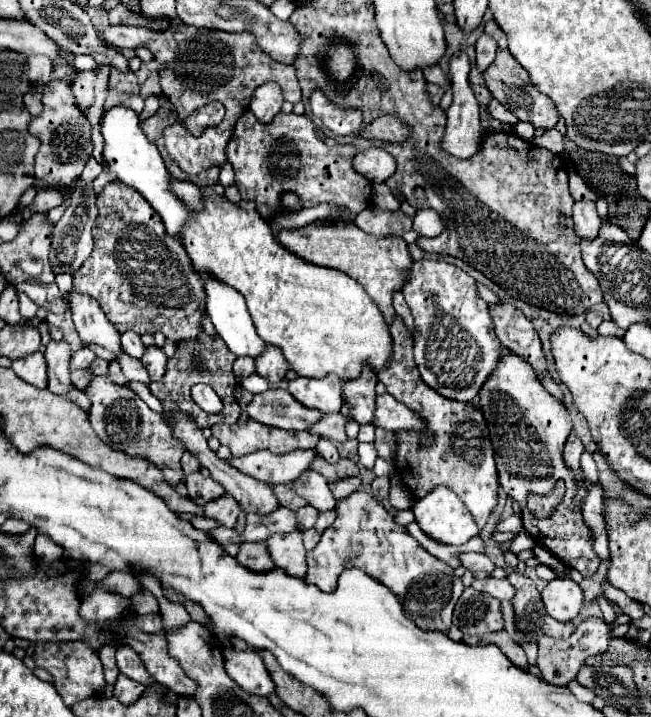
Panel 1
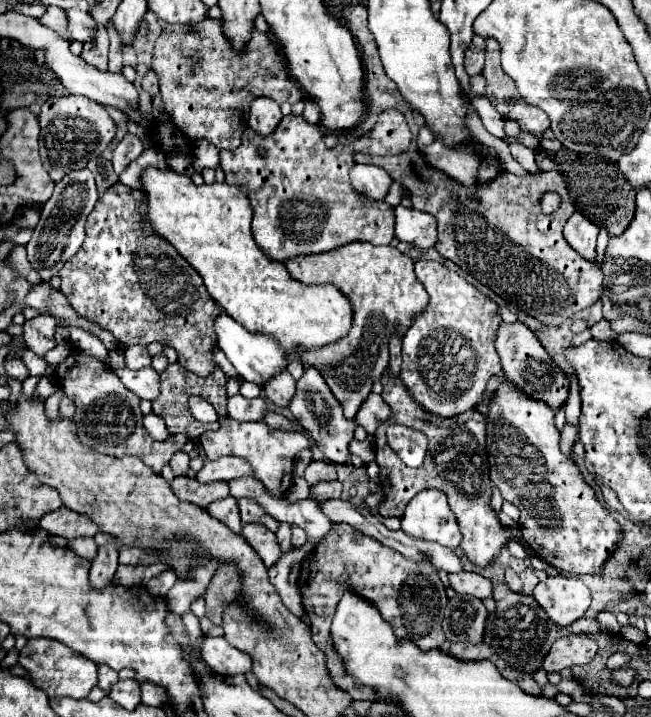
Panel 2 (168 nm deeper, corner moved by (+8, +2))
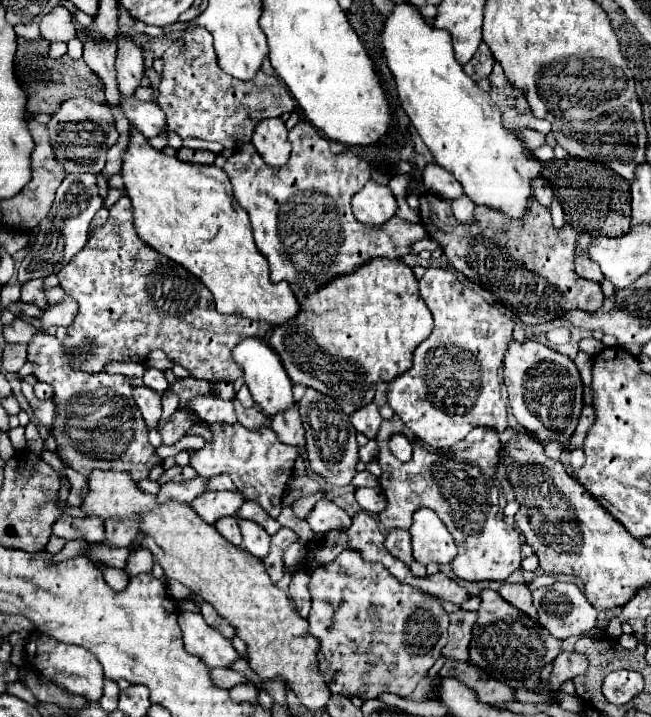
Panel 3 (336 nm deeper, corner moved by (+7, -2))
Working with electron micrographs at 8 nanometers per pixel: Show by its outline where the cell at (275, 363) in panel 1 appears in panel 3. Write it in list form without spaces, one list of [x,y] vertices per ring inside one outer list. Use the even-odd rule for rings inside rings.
[[[297,407],[287,409],[287,413],[279,413],[275,421],[271,421],[271,429],[277,433],[279,441],[285,445],[293,445],[303,453],[305,449],[305,431],[303,431],[303,421],[299,417]]]

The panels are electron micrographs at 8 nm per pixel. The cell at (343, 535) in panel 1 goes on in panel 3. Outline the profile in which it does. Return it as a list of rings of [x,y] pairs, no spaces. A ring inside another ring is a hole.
[[[345,549],[331,565],[323,565],[315,573],[311,573],[309,593],[309,629],[311,635],[321,643],[319,671],[325,677],[331,693],[369,699],[375,693],[387,689],[389,693],[395,693],[399,697],[409,697],[417,683],[441,657],[441,649],[447,643],[449,615],[441,607],[441,601],[437,597],[427,597],[423,591],[411,585],[395,581],[395,577],[391,577],[391,573],[383,569],[383,565],[365,563],[353,549]]]

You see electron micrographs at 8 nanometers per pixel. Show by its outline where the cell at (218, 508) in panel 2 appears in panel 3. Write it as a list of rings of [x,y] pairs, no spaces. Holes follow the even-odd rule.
[[[225,517],[223,521],[217,521],[217,531],[231,543],[231,545],[235,545],[235,547],[243,547],[243,537],[241,537],[241,533],[239,533],[239,527],[237,527],[237,519],[233,519],[233,517]]]

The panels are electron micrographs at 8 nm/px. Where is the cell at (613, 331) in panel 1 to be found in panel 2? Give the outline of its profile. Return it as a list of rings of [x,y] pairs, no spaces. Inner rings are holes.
[[[605,319],[599,321],[596,325],[592,325],[590,333],[592,333],[594,339],[599,341],[614,341],[616,339],[616,333],[612,331],[610,323]]]

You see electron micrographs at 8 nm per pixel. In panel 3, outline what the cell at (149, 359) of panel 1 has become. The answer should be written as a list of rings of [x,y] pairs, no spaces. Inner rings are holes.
[[[135,387],[133,397],[135,397],[135,403],[143,415],[147,431],[157,429],[157,423],[161,419],[161,397],[149,387]]]

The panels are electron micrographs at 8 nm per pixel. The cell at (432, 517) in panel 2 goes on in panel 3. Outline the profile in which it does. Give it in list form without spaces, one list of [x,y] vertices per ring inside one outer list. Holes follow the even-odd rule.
[[[419,509],[415,513],[409,533],[413,537],[413,557],[423,565],[445,565],[457,555],[451,533],[437,513],[431,513],[429,509]]]

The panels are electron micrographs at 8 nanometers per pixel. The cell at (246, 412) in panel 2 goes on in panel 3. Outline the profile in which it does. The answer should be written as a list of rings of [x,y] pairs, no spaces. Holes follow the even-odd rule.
[[[193,397],[185,403],[185,407],[195,413],[205,423],[235,423],[235,409],[231,401],[223,401],[219,397]]]

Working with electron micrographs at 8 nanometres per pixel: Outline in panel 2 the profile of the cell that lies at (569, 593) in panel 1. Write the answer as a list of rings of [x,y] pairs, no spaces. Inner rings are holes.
[[[548,577],[536,585],[532,595],[548,613],[548,617],[560,627],[580,619],[590,605],[588,587],[576,577]]]

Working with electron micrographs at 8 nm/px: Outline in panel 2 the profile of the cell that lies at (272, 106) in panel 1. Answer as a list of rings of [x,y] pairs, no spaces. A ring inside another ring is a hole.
[[[256,97],[250,105],[250,117],[248,117],[248,125],[260,133],[260,135],[268,135],[278,121],[282,119],[280,107],[276,101],[272,101],[270,97]]]

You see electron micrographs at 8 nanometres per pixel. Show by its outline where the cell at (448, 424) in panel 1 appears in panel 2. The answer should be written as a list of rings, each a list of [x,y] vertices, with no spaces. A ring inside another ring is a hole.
[[[388,367],[382,375],[382,397],[384,401],[392,407],[392,415],[386,423],[382,423],[374,437],[376,437],[376,455],[378,455],[378,465],[386,467],[380,469],[380,481],[384,487],[384,503],[378,507],[382,517],[402,517],[404,507],[408,505],[408,501],[422,489],[440,489],[448,495],[448,503],[454,511],[454,515],[458,517],[460,529],[462,529],[462,543],[460,547],[464,549],[466,557],[484,567],[488,563],[492,563],[498,557],[498,551],[504,543],[508,543],[510,539],[510,529],[502,527],[498,517],[494,515],[492,507],[490,507],[490,495],[492,495],[492,483],[490,483],[490,475],[488,475],[488,465],[486,465],[486,417],[478,411],[478,409],[468,409],[464,413],[460,413],[454,419],[444,419],[438,417],[426,409],[422,409],[414,397],[410,395],[410,391],[406,389],[406,385],[402,383],[400,375],[390,375]],[[388,425],[406,425],[418,431],[424,431],[428,435],[428,455],[422,467],[418,469],[410,469],[404,463],[390,463],[390,461],[400,461],[396,459],[394,453],[390,453],[390,447],[386,447],[386,433],[384,429]]]

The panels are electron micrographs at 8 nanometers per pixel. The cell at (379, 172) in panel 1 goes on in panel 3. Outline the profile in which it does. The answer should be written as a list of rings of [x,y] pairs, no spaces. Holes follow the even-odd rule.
[[[369,181],[359,193],[355,193],[351,207],[359,223],[371,227],[383,227],[395,215],[397,201],[387,185]]]

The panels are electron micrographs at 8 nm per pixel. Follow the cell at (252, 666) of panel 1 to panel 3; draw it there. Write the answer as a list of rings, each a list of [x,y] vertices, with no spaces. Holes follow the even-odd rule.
[[[181,611],[179,627],[183,631],[185,649],[201,655],[209,667],[231,667],[231,663],[239,659],[239,653],[233,649],[231,641],[213,627],[205,625],[205,619],[199,613]]]

